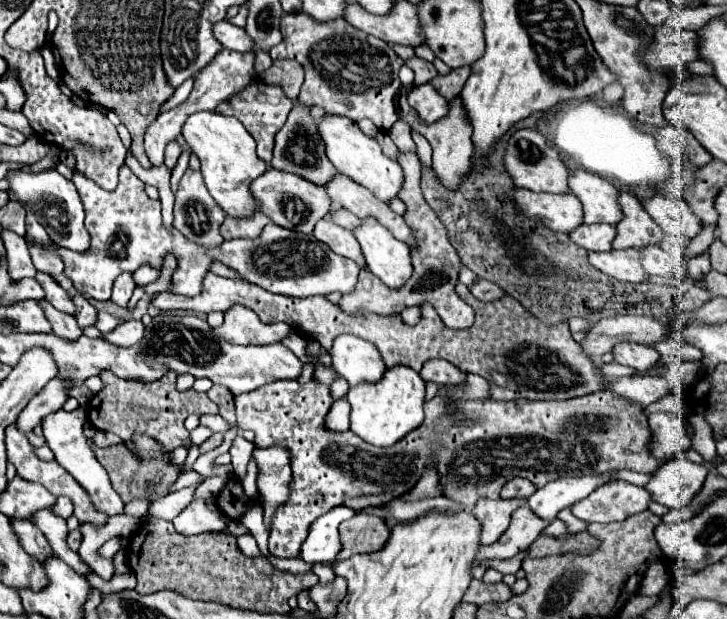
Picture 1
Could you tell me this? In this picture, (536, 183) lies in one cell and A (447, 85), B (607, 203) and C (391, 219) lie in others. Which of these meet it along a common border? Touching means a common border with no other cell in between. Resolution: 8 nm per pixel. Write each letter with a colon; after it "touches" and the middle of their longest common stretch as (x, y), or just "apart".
A: apart
B: touches (568, 182)
C: apart

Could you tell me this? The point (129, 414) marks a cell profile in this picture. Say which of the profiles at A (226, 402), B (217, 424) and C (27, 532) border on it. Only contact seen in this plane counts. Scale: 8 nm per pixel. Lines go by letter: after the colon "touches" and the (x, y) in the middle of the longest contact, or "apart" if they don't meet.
A: touches (213, 402)
B: touches (209, 414)
C: apart

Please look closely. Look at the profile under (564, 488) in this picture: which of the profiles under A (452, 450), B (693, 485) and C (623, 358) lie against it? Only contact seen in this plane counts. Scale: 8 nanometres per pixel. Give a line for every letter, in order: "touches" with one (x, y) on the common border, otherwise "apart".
A: touches (594, 474)
B: touches (646, 480)
C: apart

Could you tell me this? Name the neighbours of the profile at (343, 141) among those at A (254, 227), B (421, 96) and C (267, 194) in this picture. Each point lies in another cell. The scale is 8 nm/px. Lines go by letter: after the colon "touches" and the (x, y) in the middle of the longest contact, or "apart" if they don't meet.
A: apart
B: apart
C: apart

